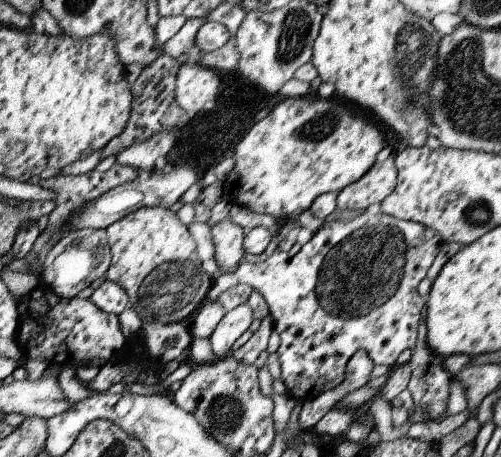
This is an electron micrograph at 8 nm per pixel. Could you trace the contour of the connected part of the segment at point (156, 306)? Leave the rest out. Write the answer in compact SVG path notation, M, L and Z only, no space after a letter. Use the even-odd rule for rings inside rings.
M158 207L141 208L131 212L129 216L118 220L106 228L108 248L111 248L112 260L107 270L107 280L119 284L129 296L131 308L141 316L143 322L157 322L164 319L173 311L181 310L184 305L199 298L201 304L207 299L209 286L203 286L200 276L200 258L196 251L196 242L189 232L188 226L179 221L173 210Z

